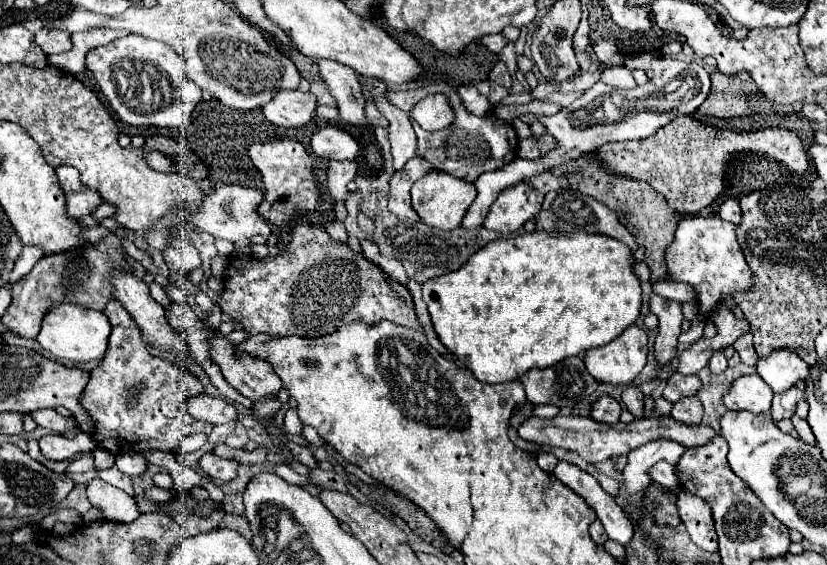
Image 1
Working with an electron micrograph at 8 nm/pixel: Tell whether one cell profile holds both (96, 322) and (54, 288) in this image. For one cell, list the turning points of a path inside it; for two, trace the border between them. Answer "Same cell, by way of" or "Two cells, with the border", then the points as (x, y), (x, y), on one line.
Two cells, with the border (36, 338), (40, 332), (45, 312), (50, 307), (55, 307), (60, 303), (77, 303), (82, 307), (103, 312)

